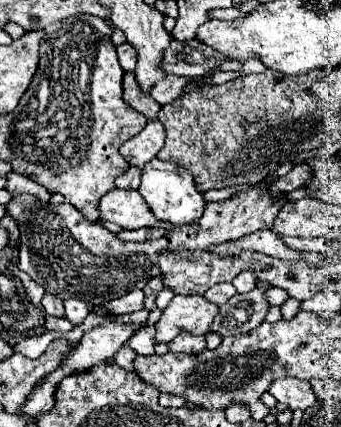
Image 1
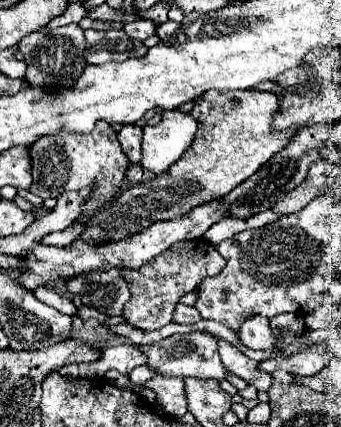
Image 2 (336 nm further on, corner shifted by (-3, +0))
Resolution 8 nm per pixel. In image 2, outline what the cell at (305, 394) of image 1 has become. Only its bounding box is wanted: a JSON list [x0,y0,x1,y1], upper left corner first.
[216,338,272,390]

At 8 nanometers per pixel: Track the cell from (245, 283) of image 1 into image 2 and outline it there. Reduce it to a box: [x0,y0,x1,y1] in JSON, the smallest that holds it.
[240,316,278,350]

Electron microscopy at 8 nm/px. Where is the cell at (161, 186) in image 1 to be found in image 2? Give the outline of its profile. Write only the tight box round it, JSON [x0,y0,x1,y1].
[142,110,198,176]

